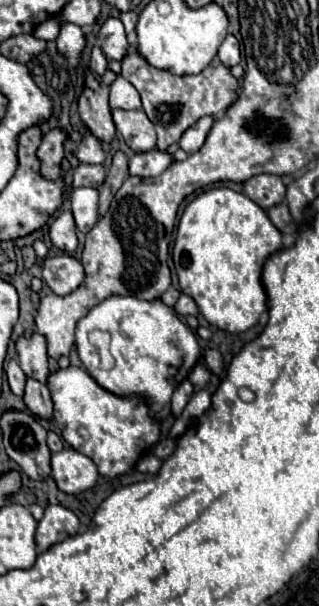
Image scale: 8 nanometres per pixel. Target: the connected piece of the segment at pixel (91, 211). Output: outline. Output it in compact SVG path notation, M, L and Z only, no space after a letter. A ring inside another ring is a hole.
M78 187L72 191L70 201L76 227L82 233L88 233L98 221L98 189Z

